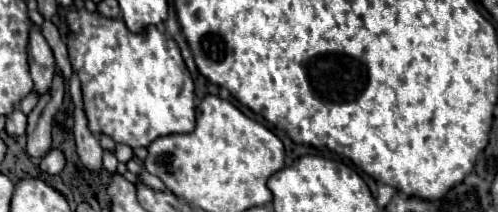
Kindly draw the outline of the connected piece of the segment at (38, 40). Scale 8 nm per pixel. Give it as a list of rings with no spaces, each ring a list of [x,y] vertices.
[[[39,26],[31,28],[29,66],[31,66],[31,78],[35,82],[33,92],[37,96],[47,94],[51,90],[51,80],[53,80],[53,72],[55,72],[55,60],[53,60],[53,52],[47,46]]]

